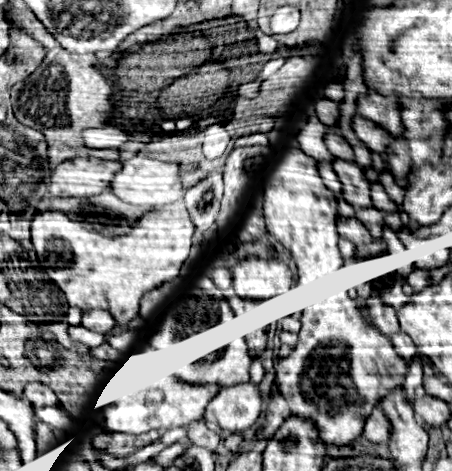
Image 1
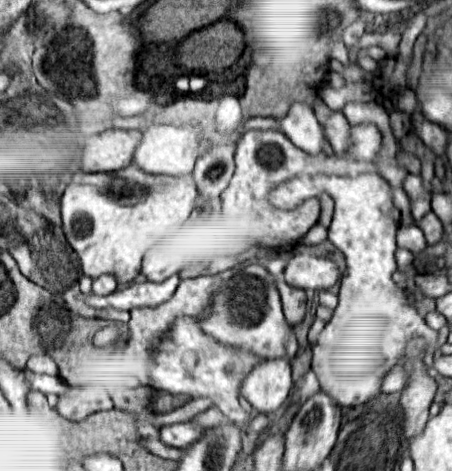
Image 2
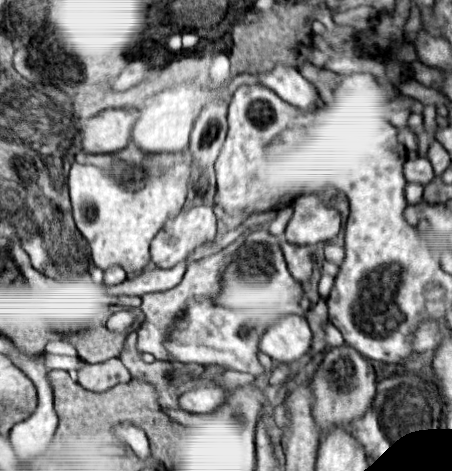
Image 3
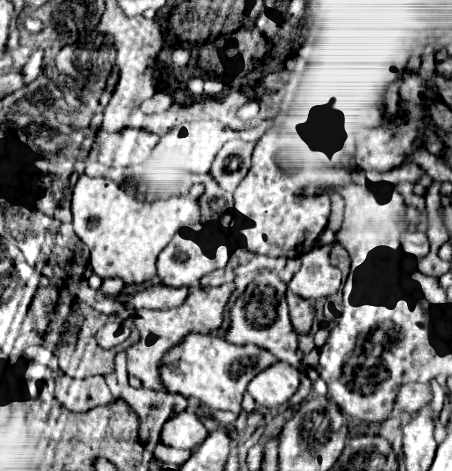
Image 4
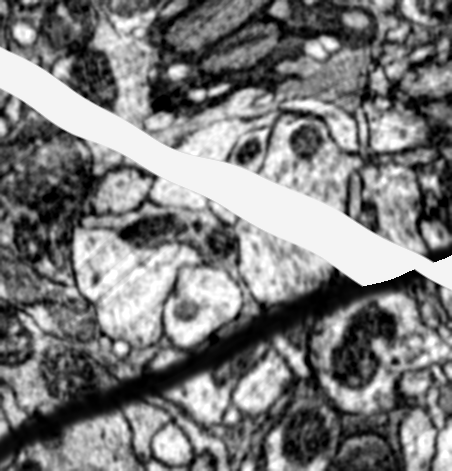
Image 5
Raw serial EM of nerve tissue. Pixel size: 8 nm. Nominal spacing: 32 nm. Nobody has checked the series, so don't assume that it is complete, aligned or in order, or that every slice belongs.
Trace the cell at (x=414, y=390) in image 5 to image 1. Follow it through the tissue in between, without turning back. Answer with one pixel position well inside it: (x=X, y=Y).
(x=378, y=428)

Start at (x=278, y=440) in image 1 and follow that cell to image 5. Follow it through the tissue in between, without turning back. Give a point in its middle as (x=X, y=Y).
(x=299, y=450)

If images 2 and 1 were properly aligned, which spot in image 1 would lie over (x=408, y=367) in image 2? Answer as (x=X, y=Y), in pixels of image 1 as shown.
(x=393, y=412)

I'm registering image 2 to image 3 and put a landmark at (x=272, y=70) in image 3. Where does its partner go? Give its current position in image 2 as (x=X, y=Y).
(x=288, y=112)

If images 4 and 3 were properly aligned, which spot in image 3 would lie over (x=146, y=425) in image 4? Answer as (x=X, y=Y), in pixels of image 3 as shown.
(x=168, y=394)

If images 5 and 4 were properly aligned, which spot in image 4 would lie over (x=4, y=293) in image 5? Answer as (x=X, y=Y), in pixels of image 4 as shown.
(x=0, y=230)

